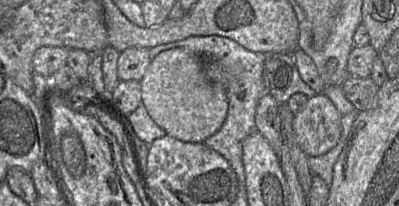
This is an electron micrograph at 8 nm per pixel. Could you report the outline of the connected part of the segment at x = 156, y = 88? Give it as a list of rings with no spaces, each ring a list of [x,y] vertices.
[[[179,47],[151,60],[141,80],[141,102],[168,136],[183,142],[203,143],[220,130],[228,112],[225,86],[208,78],[201,56]]]

